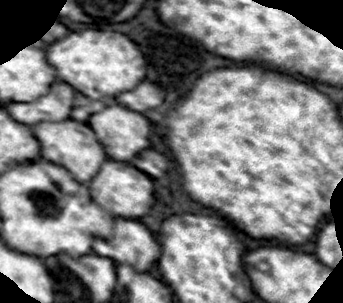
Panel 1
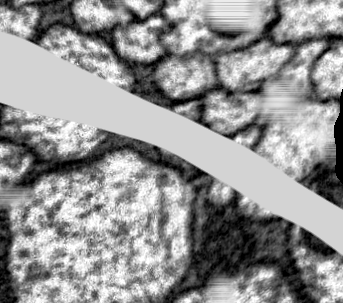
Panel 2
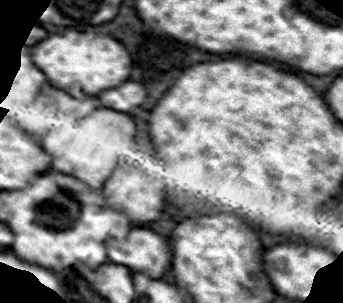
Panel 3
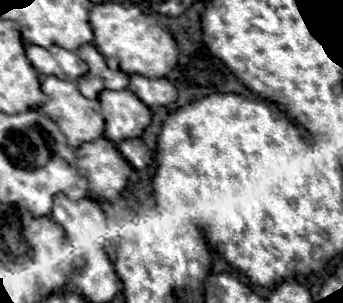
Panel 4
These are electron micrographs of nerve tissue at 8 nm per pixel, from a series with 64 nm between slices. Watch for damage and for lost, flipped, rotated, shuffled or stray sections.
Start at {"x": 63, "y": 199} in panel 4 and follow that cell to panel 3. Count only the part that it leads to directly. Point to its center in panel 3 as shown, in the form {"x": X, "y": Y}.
{"x": 143, "y": 250}

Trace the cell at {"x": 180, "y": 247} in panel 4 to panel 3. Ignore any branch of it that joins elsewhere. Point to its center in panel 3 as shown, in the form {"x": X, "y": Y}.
{"x": 218, "y": 261}

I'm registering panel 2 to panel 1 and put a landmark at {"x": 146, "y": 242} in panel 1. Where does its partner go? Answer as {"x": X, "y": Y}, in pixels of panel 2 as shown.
{"x": 131, "y": 54}

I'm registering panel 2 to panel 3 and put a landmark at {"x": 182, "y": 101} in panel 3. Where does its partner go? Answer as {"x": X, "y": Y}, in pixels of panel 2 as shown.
{"x": 177, "y": 225}

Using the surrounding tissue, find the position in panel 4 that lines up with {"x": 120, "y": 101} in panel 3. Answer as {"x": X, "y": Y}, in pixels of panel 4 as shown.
{"x": 148, "y": 93}

